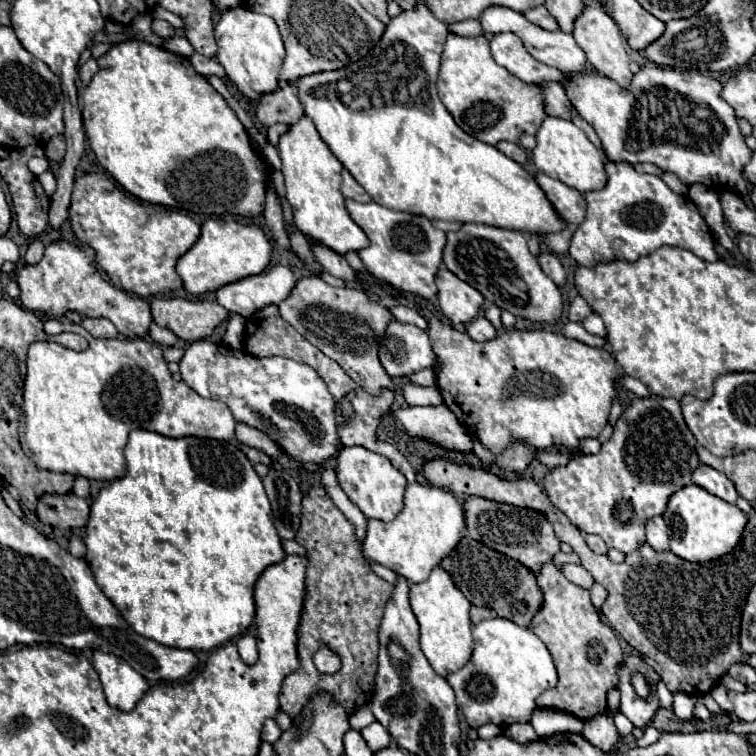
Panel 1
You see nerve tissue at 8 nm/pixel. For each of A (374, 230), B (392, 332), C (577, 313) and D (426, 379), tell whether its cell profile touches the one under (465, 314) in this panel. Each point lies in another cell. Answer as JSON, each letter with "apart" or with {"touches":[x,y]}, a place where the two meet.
{"A":{"touches":[435,282]},"B":"apart","C":"apart","D":"apart"}

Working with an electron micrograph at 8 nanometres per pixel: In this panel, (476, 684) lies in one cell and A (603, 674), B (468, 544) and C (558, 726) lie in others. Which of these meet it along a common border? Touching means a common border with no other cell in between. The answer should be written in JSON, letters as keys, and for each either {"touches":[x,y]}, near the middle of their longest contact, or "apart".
{"A":{"touches":[552,660]},"B":{"touches":[513,622]},"C":{"touches":[531,714]}}

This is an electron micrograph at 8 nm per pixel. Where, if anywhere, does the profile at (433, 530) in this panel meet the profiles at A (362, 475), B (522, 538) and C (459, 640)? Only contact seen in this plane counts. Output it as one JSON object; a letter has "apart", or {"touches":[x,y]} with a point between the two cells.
{"A":{"touches":[397,514]},"B":{"touches":[465,517]},"C":{"touches":[427,578]}}

